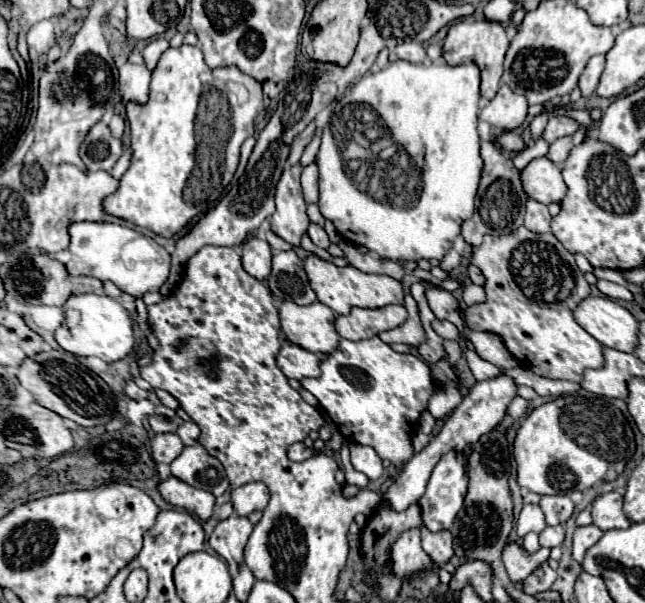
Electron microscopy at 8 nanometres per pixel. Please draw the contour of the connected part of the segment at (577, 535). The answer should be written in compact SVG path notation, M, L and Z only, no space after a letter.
M586 525L586 527L578 527L574 531L574 549L572 549L572 557L582 563L584 553L602 537L604 533L596 527L596 525Z

